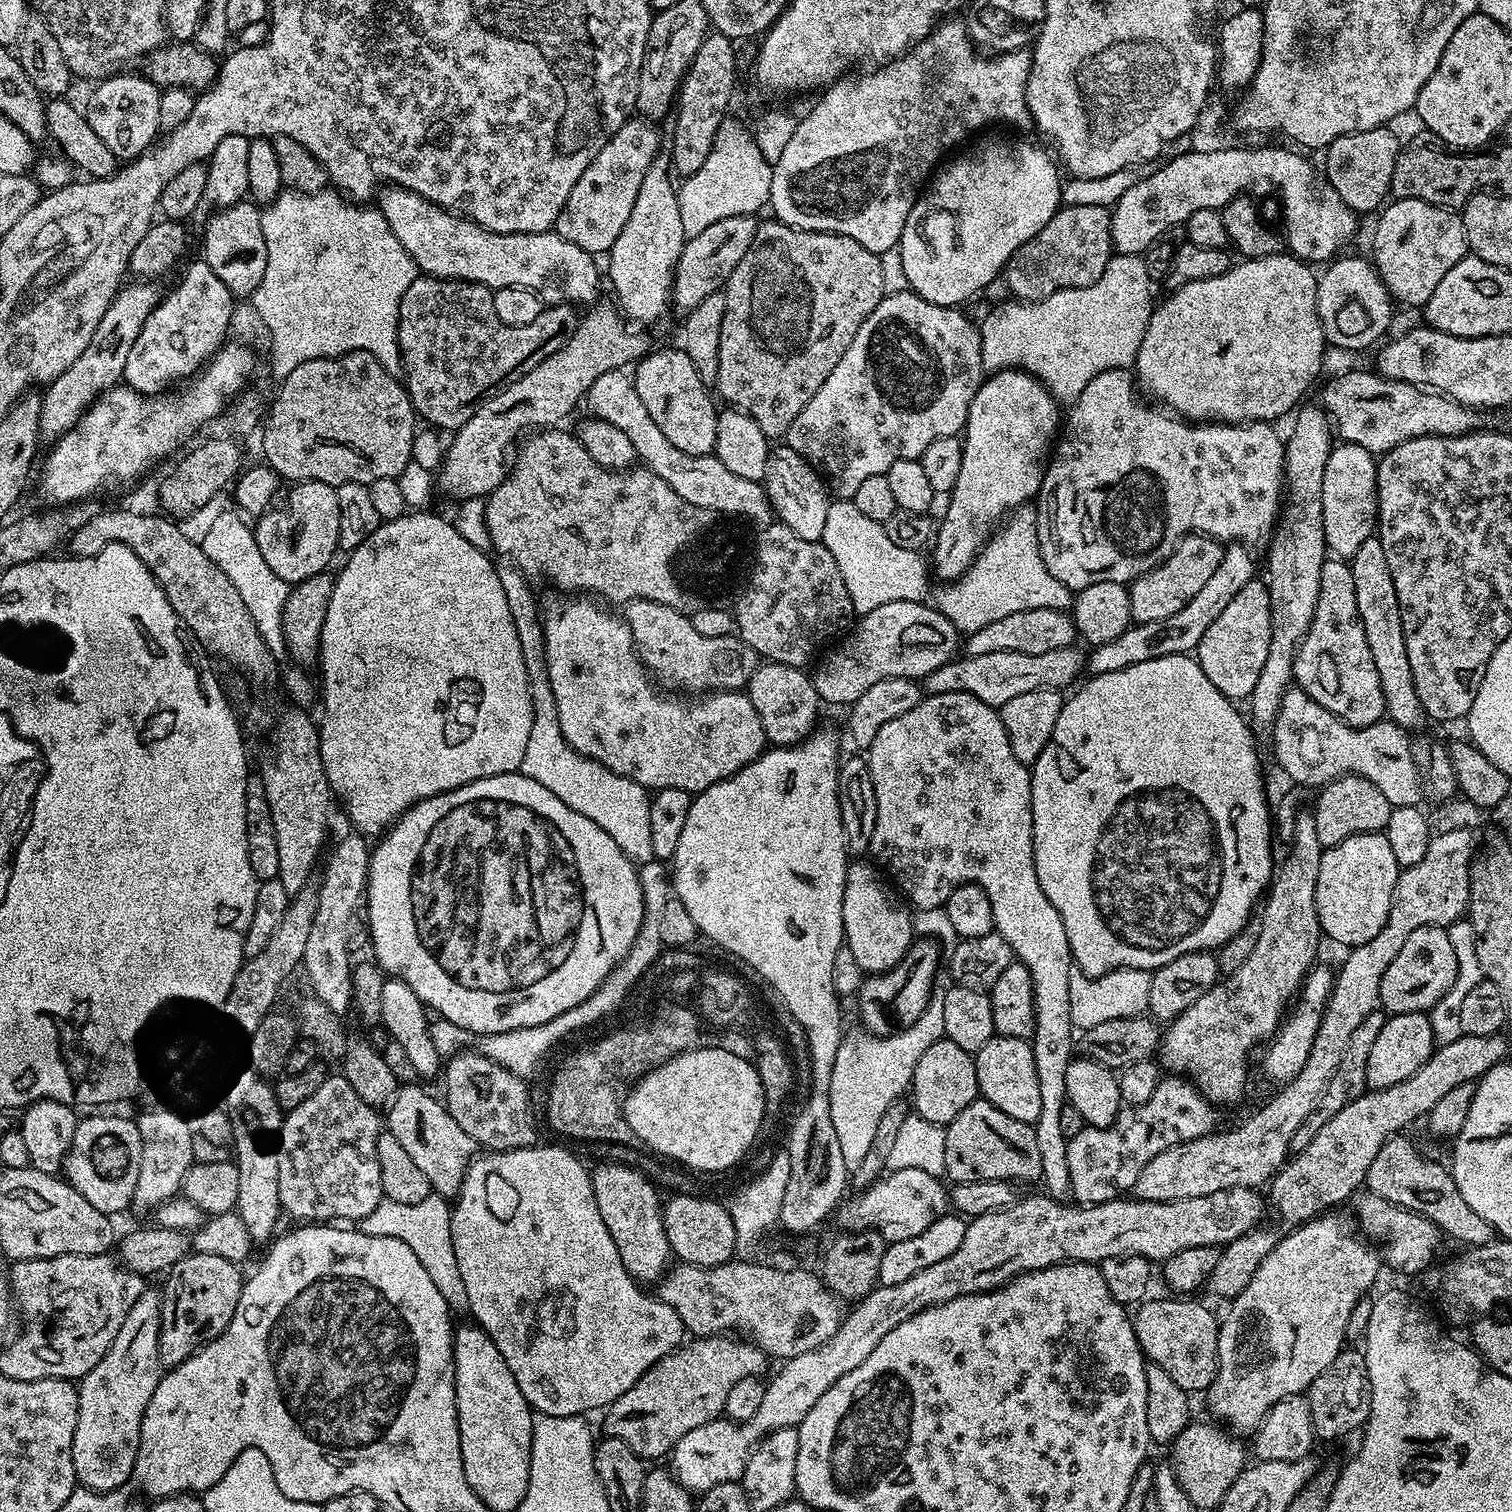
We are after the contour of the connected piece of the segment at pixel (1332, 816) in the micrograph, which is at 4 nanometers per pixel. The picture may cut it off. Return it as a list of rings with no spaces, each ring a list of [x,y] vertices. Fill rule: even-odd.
[[[1340,776],[1319,789],[1314,815],[1318,826],[1318,842],[1323,848],[1332,848],[1351,836],[1367,832],[1384,832],[1390,822],[1393,807],[1386,802],[1382,790],[1374,782],[1366,782],[1361,776]]]

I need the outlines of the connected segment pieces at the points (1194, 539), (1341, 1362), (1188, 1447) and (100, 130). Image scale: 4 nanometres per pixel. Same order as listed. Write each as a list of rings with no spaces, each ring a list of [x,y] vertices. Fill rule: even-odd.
[[[1185,536],[1157,568],[1151,568],[1137,580],[1131,581],[1128,593],[1133,621],[1137,624],[1158,622],[1177,614],[1178,610],[1190,602],[1190,598],[1194,598],[1194,594],[1198,594],[1198,590],[1202,590],[1202,586],[1206,586],[1206,581],[1213,576],[1214,570],[1218,570],[1224,550],[1225,545],[1211,536]]]
[[[1351,1346],[1345,1347],[1336,1355],[1336,1360],[1314,1382],[1306,1393],[1310,1414],[1312,1415],[1312,1428],[1317,1437],[1323,1440],[1336,1440],[1347,1432],[1363,1429],[1370,1414],[1372,1401],[1372,1387],[1370,1374],[1366,1370],[1366,1358],[1363,1351],[1356,1352]]]
[[[1189,1422],[1186,1430],[1182,1430],[1182,1434],[1178,1434],[1178,1438],[1172,1441],[1170,1463],[1176,1471],[1178,1482],[1196,1509],[1216,1510],[1219,1509],[1222,1498],[1226,1498],[1226,1490],[1234,1486],[1234,1478],[1238,1478],[1238,1474],[1246,1467],[1244,1444],[1240,1441],[1243,1439],[1233,1438],[1219,1423],[1196,1423]]]
[[[113,74],[95,85],[96,93],[88,100],[86,115],[90,126],[94,126],[94,134],[98,134],[98,138],[110,146],[116,157],[135,158],[157,139],[161,89],[143,75],[124,75]]]

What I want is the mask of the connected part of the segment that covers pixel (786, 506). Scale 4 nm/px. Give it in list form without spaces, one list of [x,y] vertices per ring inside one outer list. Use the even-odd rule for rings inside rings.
[[[781,446],[781,448],[773,447],[769,451],[766,474],[762,483],[779,523],[790,526],[790,530],[794,530],[798,538],[822,541],[830,493],[824,481],[820,479],[820,475],[793,448]]]

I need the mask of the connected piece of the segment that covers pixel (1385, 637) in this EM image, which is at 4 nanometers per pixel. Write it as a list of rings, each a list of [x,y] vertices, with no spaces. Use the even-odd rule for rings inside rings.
[[[1373,534],[1367,538],[1366,542],[1363,542],[1358,552],[1350,557],[1350,563],[1352,565],[1352,573],[1354,574],[1354,596],[1358,598],[1358,618],[1362,618],[1362,630],[1366,630],[1366,646],[1370,646],[1370,655],[1374,658],[1374,666],[1378,666],[1378,680],[1382,682],[1382,692],[1384,694],[1384,711],[1387,719],[1392,720],[1399,728],[1405,730],[1413,730],[1420,723],[1426,720],[1424,714],[1424,707],[1422,702],[1418,700],[1418,690],[1414,690],[1414,674],[1410,674],[1410,658],[1406,654],[1406,634],[1402,634],[1402,614],[1400,613],[1400,607],[1398,606],[1398,594],[1394,590],[1394,578],[1390,574],[1390,566],[1386,563],[1386,550],[1382,550],[1382,542],[1379,535]]]

